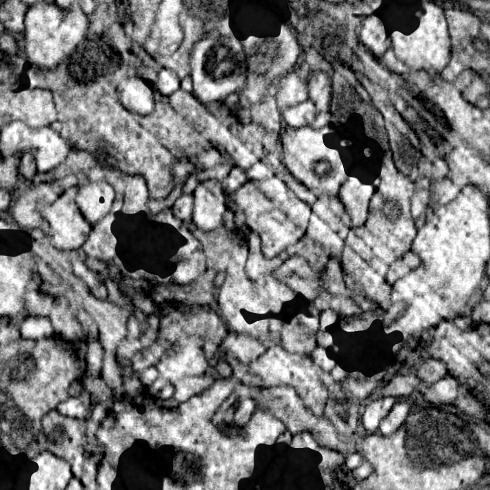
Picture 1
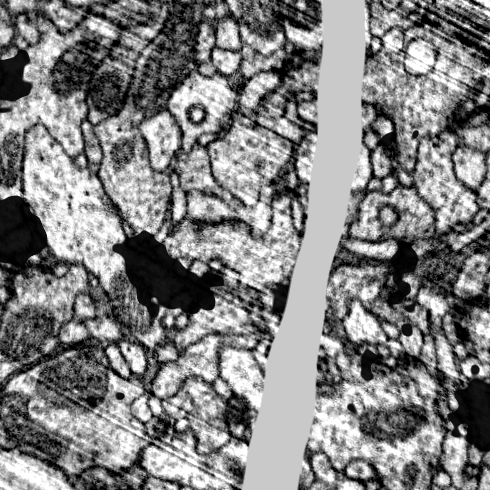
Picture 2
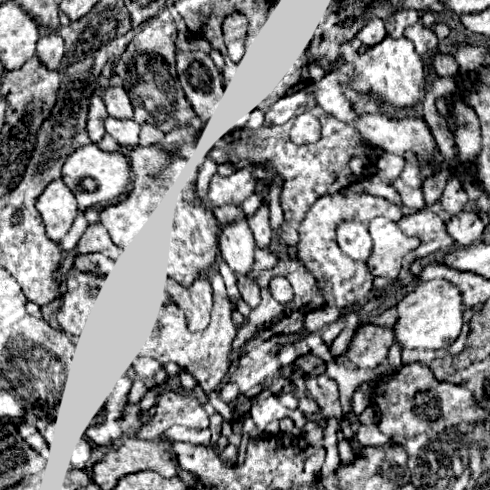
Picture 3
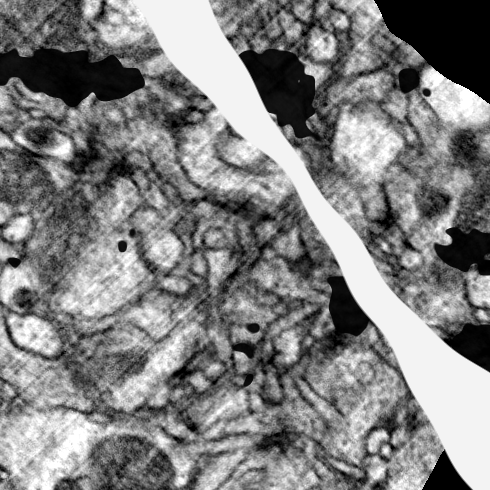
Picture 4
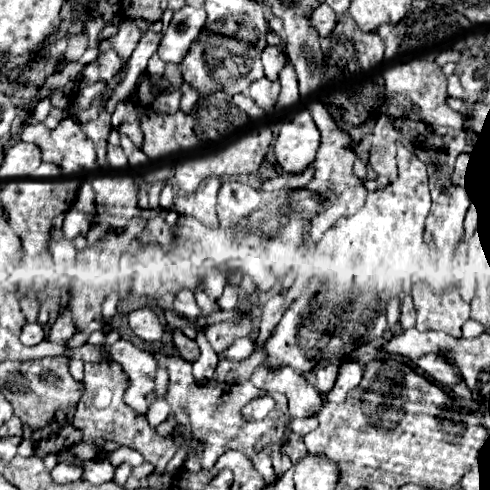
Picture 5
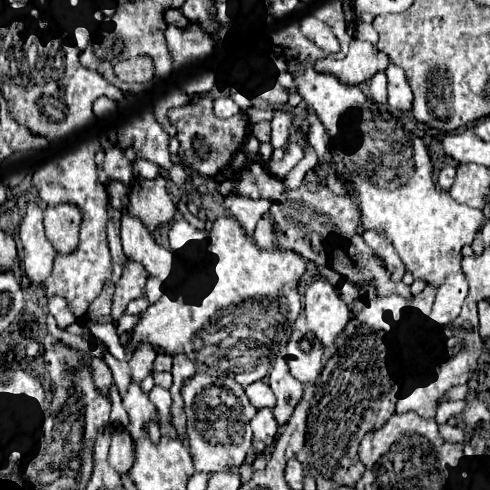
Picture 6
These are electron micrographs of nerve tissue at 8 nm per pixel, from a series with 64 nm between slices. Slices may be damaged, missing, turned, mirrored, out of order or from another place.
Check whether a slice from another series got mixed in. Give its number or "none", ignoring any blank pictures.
none

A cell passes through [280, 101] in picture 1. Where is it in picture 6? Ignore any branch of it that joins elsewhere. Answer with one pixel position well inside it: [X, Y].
[264, 425]

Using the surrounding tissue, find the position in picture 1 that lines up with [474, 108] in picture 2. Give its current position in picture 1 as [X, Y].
[87, 146]

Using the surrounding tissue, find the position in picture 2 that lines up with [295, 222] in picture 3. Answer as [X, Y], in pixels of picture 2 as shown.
[414, 152]

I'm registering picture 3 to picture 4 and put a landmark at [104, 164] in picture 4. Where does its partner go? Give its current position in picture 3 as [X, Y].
[245, 152]

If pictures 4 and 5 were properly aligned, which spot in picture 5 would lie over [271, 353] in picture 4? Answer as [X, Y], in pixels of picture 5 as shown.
[161, 318]

